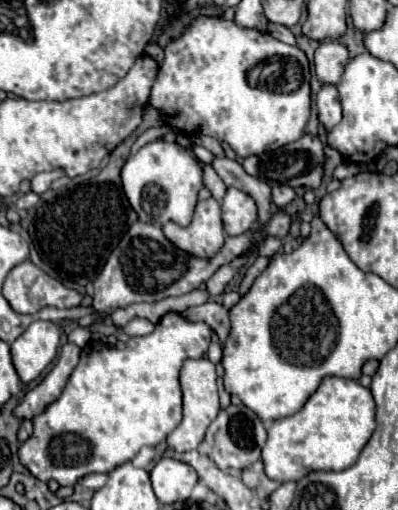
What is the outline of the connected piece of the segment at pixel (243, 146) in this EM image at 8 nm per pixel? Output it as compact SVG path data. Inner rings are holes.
M197 18L195 24L177 40L169 42L169 46L165 48L165 60L159 68L159 74L157 74L157 80L151 88L151 98L149 98L149 104L153 108L157 108L163 116L163 120L171 126L177 126L183 134L207 134L207 136L213 136L217 140L223 140L227 142L233 152L237 156L253 156L253 154L261 154L261 152L267 152L267 150L277 150L277 148L283 148L295 140L299 140L303 134L305 134L305 124L309 120L309 110L311 110L311 98L309 98L309 80L311 80L311 74L309 74L309 62L305 58L305 54L297 48L297 46L289 46L289 44L283 44L279 40L275 40L273 36L269 36L267 32L257 32L257 30L245 30L245 28L239 28L235 22L227 22L227 20L221 20L221 18Z

